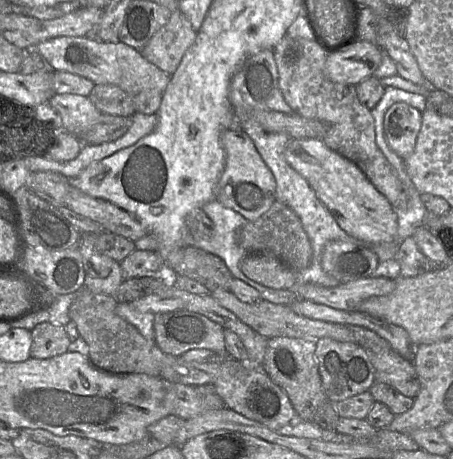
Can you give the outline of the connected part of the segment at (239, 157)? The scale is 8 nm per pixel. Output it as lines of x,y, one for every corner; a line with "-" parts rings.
234,127
221,136
225,166
214,192
214,199
252,222
265,214
276,201
276,181
262,160
254,143
240,128

